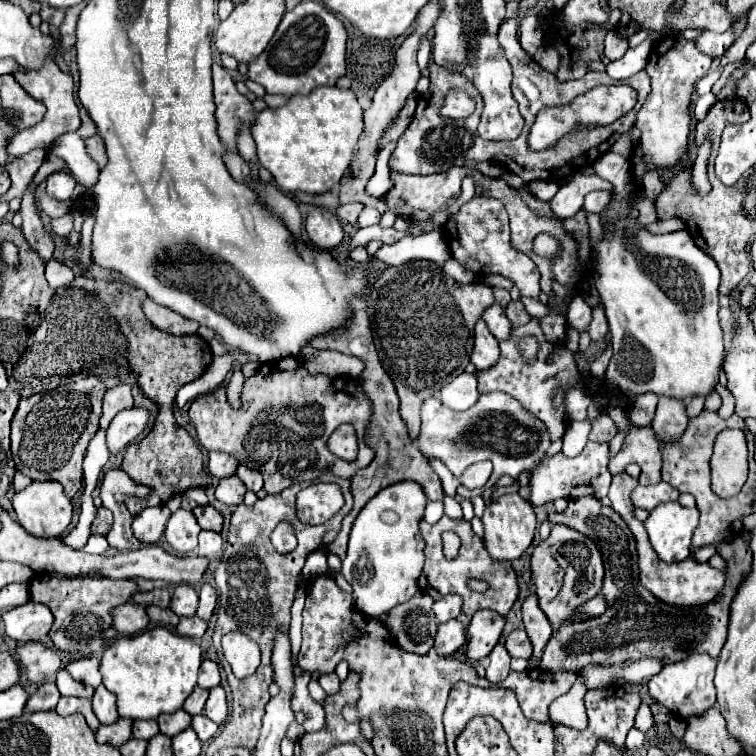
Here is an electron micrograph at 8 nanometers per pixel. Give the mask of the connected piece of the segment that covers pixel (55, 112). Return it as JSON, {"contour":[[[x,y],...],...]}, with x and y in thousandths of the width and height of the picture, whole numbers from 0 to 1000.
{"contour":[[[62,79],[62,85],[54,93],[38,93],[38,95],[17,95],[17,101],[22,103],[22,108],[36,119],[38,127],[44,127],[46,132],[57,135],[61,140],[60,156],[46,164],[44,169],[36,169],[30,175],[22,175],[15,188],[12,188],[12,206],[22,209],[36,204],[44,196],[57,196],[62,198],[67,193],[67,188],[86,177],[86,175],[99,175],[104,169],[104,143],[99,138],[97,130],[97,103],[94,98],[86,98],[70,79]]]}

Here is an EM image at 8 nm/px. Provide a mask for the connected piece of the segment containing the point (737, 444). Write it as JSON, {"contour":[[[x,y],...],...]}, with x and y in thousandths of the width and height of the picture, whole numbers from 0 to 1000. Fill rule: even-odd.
{"contour":[[[962,566],[954,570],[940,604],[943,648],[948,656],[967,659],[980,651],[988,635],[989,593],[983,569]]]}

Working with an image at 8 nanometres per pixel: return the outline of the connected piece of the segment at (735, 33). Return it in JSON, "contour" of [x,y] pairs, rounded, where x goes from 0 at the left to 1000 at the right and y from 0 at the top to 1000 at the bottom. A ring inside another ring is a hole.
{"contour":[[[978,26],[978,32],[972,32],[972,40],[962,40],[956,45],[930,42],[919,56],[927,69],[938,71],[940,77],[954,77],[959,71],[962,61],[967,61],[978,50],[978,42],[983,42],[983,26]]]}

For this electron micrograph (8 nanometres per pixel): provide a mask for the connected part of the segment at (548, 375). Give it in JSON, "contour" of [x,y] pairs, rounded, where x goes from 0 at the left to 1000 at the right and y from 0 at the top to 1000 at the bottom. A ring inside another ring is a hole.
{"contour":[[[702,421],[697,429],[692,429],[687,434],[676,434],[673,447],[663,450],[660,455],[663,455],[663,471],[660,471],[657,481],[649,484],[649,487],[644,487],[644,489],[628,492],[631,505],[634,505],[634,519],[644,521],[644,519],[660,516],[660,519],[668,519],[668,521],[684,526],[702,548],[708,548],[724,563],[729,585],[739,582],[747,574],[747,558],[750,558],[750,548],[747,548],[747,524],[750,524],[750,516],[758,513],[758,511],[763,511],[763,505],[769,503],[769,495],[763,489],[763,479],[758,474],[758,466],[750,463],[742,455],[729,455],[721,447],[718,437],[713,434],[713,421]],[[694,442],[710,444],[710,450],[716,455],[713,471],[710,471],[710,476],[705,476],[705,481],[694,481],[692,471],[687,471],[684,452],[687,452],[687,444],[694,444]],[[737,513],[745,513],[742,540],[731,537],[731,521],[734,521]]]}

